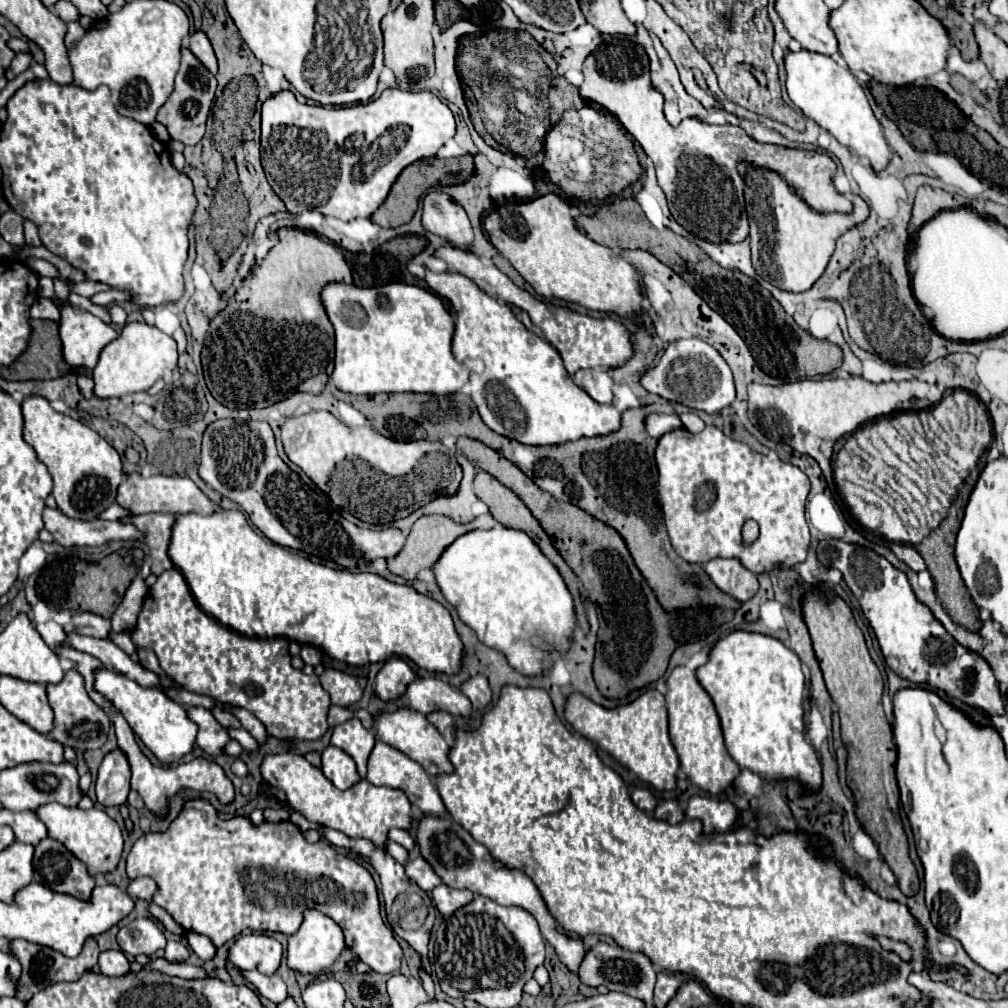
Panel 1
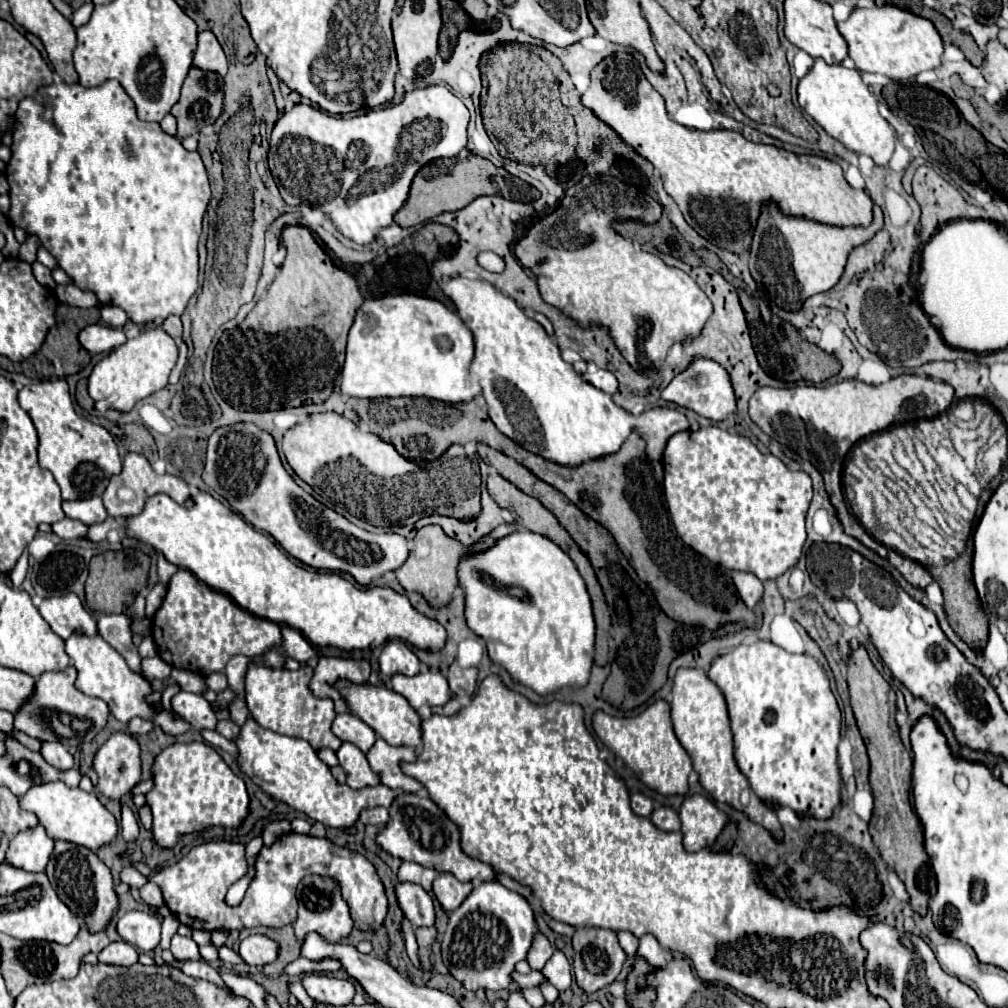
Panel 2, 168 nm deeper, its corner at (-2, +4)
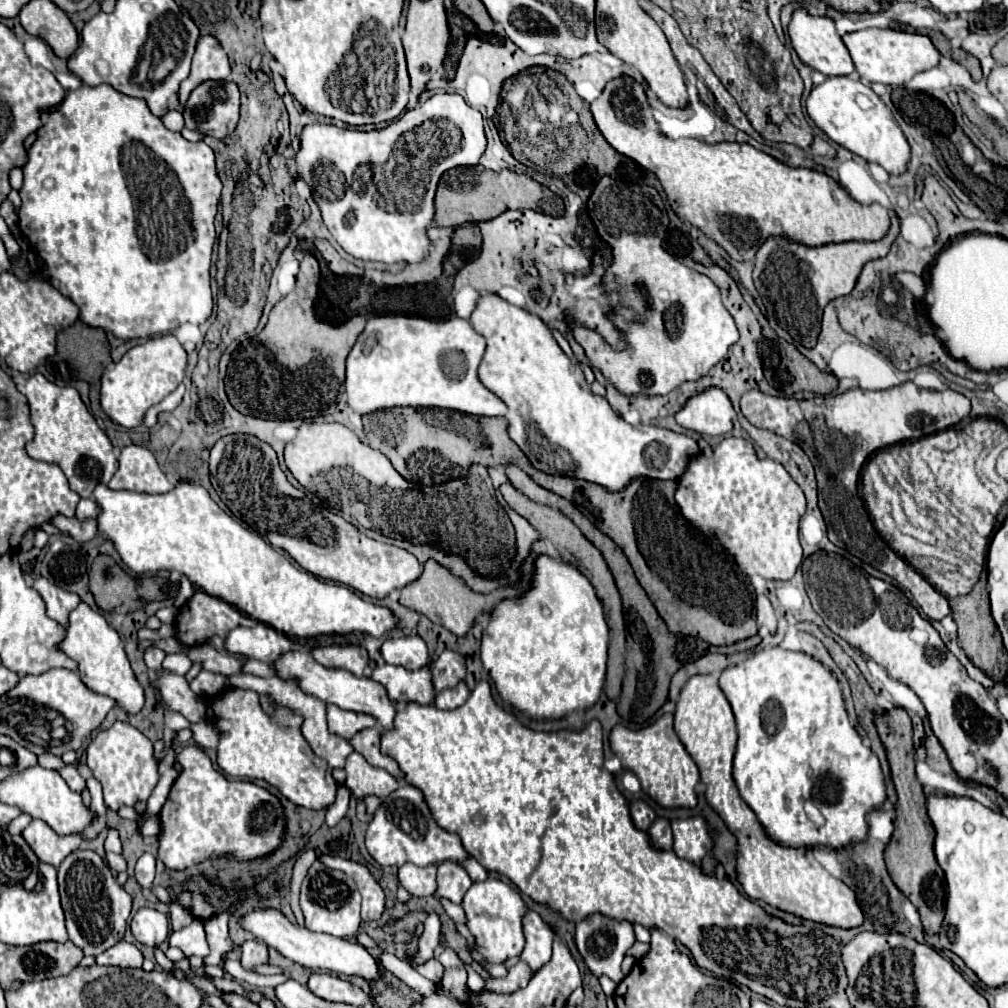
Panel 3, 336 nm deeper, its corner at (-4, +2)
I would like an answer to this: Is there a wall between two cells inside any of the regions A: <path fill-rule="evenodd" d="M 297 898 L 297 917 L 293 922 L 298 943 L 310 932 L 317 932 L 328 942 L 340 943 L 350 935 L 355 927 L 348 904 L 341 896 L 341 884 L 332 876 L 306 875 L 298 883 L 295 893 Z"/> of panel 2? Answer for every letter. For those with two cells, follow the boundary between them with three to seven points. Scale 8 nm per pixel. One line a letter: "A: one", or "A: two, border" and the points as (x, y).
A: one

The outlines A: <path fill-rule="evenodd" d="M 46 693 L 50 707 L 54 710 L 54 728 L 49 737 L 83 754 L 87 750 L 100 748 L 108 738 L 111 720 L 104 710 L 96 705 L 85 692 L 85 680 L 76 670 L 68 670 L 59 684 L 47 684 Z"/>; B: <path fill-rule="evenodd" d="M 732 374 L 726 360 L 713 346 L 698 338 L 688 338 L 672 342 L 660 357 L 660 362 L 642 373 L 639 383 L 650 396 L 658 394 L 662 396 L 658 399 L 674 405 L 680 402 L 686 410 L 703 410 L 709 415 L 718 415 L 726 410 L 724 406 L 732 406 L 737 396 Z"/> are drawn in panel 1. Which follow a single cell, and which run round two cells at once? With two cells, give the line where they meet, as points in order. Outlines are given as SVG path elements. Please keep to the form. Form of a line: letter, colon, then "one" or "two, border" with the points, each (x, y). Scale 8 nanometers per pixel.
A: one
B: one

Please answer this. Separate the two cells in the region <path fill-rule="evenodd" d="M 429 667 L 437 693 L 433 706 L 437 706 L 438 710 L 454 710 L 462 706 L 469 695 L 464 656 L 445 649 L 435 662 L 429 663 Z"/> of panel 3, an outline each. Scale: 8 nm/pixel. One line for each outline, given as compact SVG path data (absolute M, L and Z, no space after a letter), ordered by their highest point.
M445 649L435 662L429 663L436 693L456 687L466 680L466 659L463 655Z
M465 682L458 683L455 688L442 690L435 695L433 706L437 706L438 710L454 710L466 702L469 690Z

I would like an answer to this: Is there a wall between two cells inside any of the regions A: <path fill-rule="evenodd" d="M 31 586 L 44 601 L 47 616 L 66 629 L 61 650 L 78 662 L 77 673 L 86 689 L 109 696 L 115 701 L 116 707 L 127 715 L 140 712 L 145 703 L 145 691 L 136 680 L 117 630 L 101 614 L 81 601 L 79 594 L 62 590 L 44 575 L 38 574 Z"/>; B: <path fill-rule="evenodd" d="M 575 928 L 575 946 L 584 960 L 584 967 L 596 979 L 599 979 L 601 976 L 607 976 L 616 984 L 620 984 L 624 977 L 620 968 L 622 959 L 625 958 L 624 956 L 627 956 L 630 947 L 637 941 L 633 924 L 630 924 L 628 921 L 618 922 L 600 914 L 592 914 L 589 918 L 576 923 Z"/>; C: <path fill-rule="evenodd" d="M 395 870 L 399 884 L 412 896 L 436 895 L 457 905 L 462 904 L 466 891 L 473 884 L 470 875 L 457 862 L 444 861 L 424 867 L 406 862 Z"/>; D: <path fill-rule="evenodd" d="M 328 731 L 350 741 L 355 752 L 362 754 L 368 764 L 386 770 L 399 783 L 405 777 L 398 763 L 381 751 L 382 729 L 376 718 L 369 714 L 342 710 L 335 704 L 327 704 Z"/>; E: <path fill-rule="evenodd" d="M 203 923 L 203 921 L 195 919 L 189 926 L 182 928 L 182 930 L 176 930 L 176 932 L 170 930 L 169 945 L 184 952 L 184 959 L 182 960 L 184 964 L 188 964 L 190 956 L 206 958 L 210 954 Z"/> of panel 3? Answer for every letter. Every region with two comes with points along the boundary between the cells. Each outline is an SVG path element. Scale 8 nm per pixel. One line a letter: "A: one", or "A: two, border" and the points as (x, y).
A: two, border (81, 601), (67, 615), (68, 624), (66, 629)
B: one
C: two, border (437, 865), (436, 880), (435, 894)
D: two, border (377, 725), (362, 729), (348, 740)
E: one

